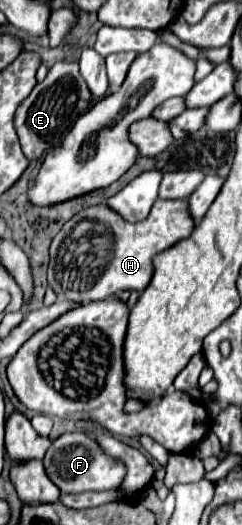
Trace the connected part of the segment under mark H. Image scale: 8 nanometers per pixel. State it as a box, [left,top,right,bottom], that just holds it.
[48,200,194,302]

